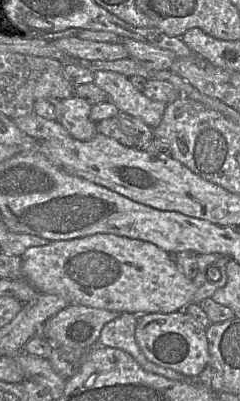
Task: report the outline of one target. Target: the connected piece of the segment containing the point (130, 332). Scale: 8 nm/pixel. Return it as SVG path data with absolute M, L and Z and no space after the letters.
M121 313L116 319L106 323L101 330L98 345L121 349L129 353L148 372L171 380L196 383L196 378L186 377L175 370L159 366L146 358L135 338L138 317L139 315L133 313Z

